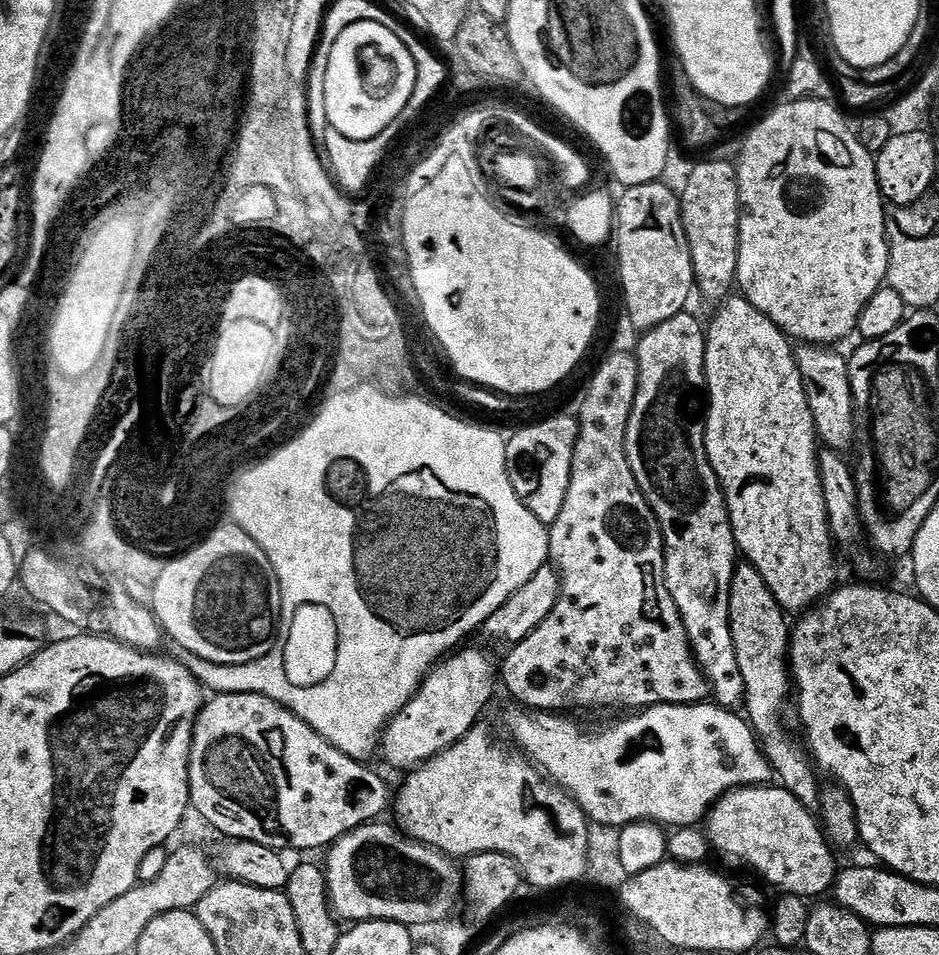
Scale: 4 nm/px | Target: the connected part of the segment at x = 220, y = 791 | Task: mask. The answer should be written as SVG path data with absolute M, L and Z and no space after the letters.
M225 692L211 697L196 713L196 723L192 726L192 749L190 750L190 762L188 763L188 791L190 804L206 823L212 828L217 828L224 838L238 840L252 840L267 848L285 850L284 848L321 848L327 849L336 843L345 832L352 832L363 824L371 824L379 821L380 816L389 808L394 800L394 792L388 789L388 784L376 772L364 768L361 761L353 756L347 756L342 750L338 750L322 734L315 732L311 726L298 718L289 708L283 708L278 702L261 696L258 692Z

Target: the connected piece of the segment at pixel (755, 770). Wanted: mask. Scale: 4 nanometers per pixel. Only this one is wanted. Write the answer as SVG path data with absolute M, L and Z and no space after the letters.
M715 702L656 704L601 732L587 732L564 714L519 711L508 716L508 732L517 744L515 747L557 788L563 788L593 825L605 824L619 830L628 824L651 822L672 830L690 828L699 825L709 808L733 788L764 786L774 776L772 765L747 719Z

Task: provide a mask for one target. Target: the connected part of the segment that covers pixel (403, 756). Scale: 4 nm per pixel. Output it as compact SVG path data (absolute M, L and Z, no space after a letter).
M457 651L449 655L443 662L437 663L423 677L418 691L399 714L388 723L388 727L382 733L382 752L384 756L396 768L408 768L415 770L428 760L433 760L440 752L444 752L461 740L469 730L477 727L480 715L488 704L496 684L498 688L498 668L491 664L480 652Z

